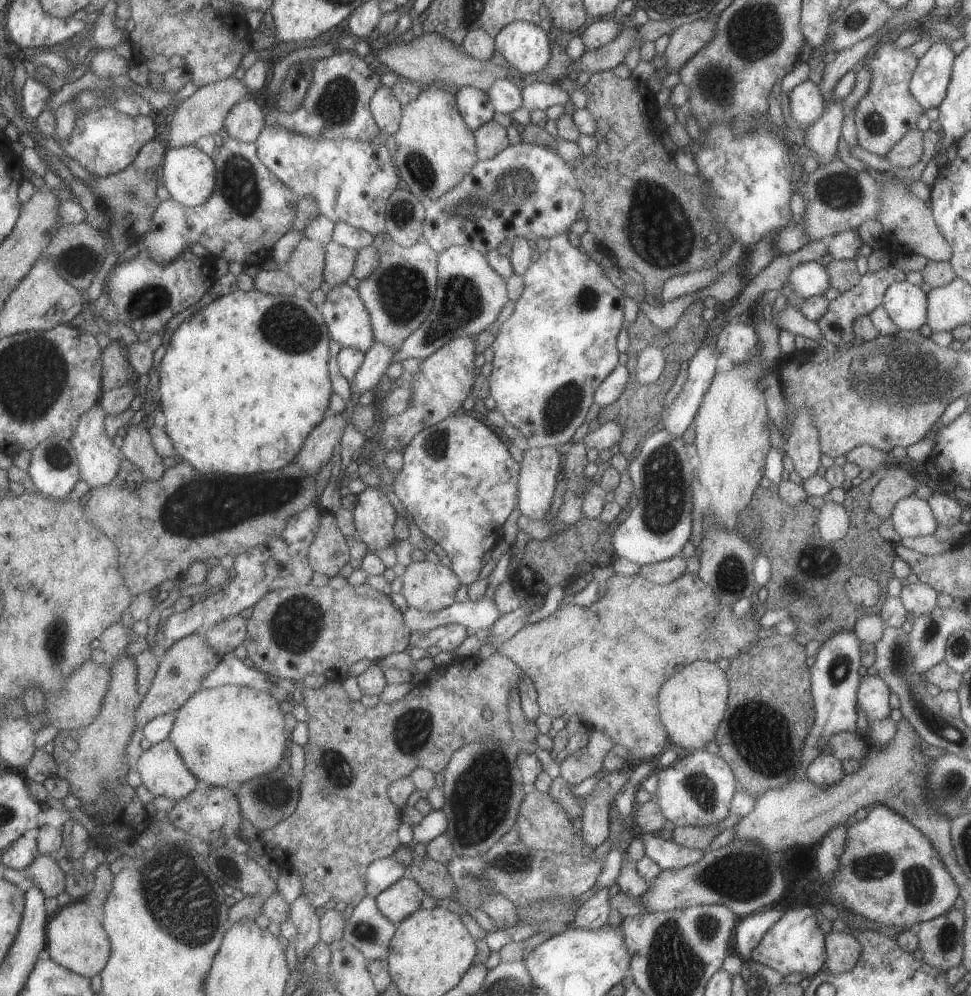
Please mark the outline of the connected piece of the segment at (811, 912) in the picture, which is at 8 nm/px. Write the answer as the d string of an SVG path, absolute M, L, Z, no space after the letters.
M799 906L784 912L784 915L768 928L759 944L752 950L751 960L770 969L777 970L780 975L799 973L802 977L811 977L824 970L826 961L824 932L820 929L816 912L811 906Z

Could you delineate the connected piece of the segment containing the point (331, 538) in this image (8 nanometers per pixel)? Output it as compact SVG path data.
M322 510L318 531L308 548L312 572L335 576L350 559L347 539L341 534L334 513Z

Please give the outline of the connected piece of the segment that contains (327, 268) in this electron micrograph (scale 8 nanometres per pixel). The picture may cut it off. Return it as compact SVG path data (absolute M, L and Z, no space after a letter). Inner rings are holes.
M331 240L324 246L323 280L330 287L345 283L345 279L352 274L354 260L358 251L341 246Z

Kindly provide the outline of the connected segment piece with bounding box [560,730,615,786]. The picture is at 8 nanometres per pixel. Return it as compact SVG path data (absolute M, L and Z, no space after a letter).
M587 731L588 741L583 748L569 753L560 762L560 777L570 786L579 784L601 768L605 754L615 745L609 736L602 732Z

